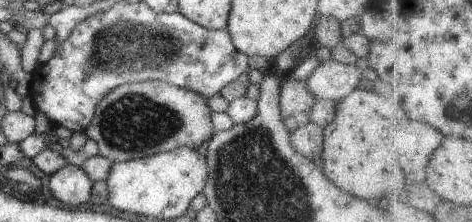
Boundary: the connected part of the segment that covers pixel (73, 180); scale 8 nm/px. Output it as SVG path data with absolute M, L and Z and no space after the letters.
M70 163L60 167L50 175L50 191L53 197L65 205L81 205L91 197L94 181L83 171L83 168Z

